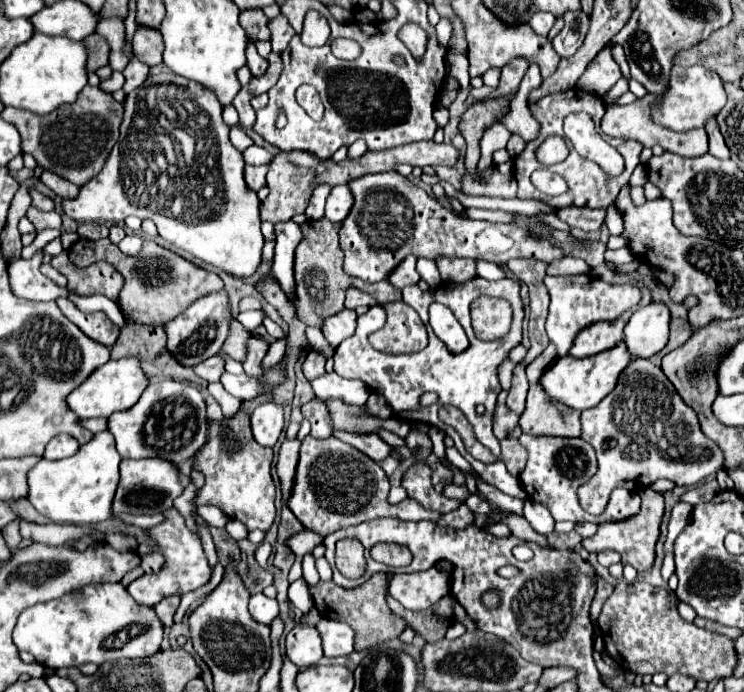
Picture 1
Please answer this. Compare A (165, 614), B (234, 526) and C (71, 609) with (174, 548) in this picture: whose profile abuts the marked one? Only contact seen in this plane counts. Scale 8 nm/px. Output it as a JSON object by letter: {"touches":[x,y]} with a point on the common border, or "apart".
{"A":{"touches":[165,598]},"B":"apart","C":{"touches":[136,600]}}

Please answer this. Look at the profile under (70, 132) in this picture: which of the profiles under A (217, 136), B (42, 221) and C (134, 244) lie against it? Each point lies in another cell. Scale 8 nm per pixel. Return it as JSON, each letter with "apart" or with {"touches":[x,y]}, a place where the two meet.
{"A":{"touches":[110,149]},"B":"apart","C":"apart"}

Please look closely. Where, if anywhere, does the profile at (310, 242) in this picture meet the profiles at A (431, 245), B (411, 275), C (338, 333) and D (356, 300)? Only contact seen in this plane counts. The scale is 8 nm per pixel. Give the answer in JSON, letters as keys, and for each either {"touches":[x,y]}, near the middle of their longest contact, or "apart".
{"A":{"touches":[343,263]},"B":{"touches":[392,285]},"C":{"touches":[331,316]},"D":{"touches":[365,292]}}

